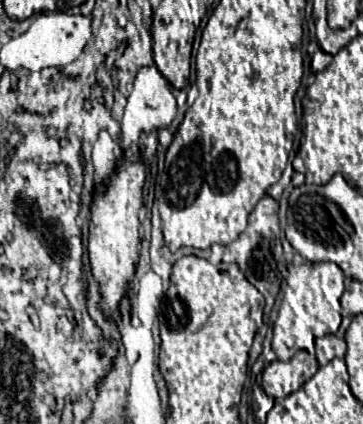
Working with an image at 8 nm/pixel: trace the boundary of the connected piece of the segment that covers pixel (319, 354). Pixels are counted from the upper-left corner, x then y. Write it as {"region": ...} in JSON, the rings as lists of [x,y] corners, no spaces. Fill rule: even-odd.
{"region":[[[327,335],[315,339],[316,358],[320,366],[328,364],[334,357],[343,358],[346,350],[345,340],[335,335]]]}

